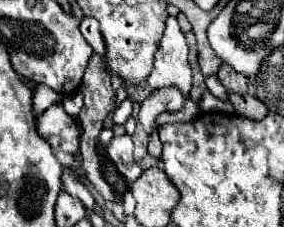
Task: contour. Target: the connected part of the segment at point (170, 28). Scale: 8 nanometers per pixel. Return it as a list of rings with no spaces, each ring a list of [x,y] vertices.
[[[176,18],[166,20],[166,30],[154,54],[154,68],[146,76],[146,84],[154,90],[176,86],[188,98],[188,92],[192,88],[192,70],[188,64],[186,38]]]

